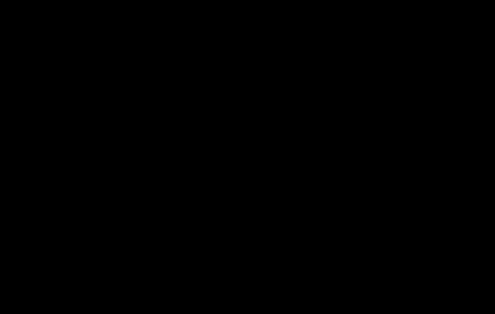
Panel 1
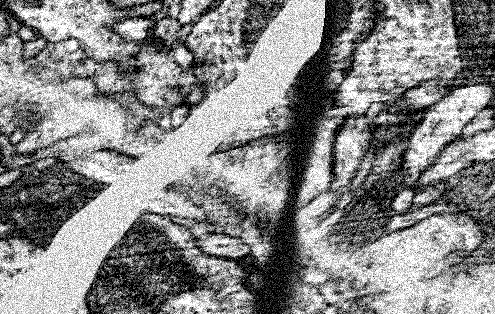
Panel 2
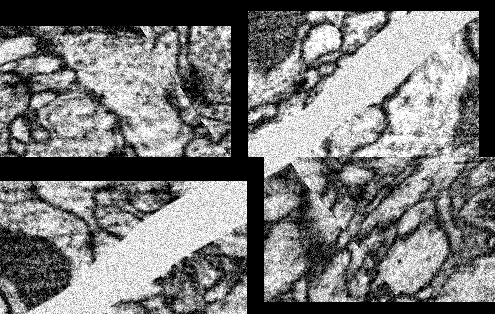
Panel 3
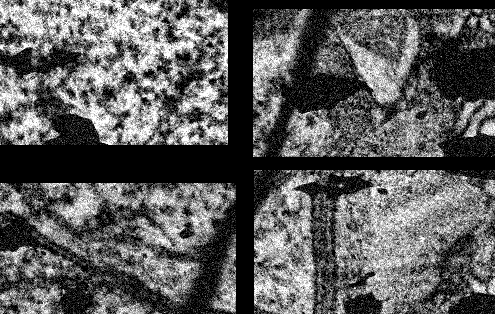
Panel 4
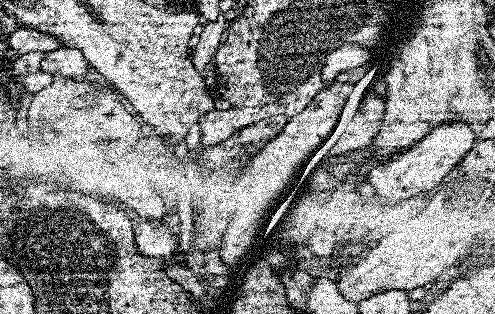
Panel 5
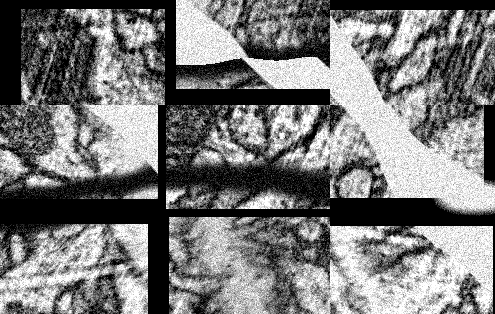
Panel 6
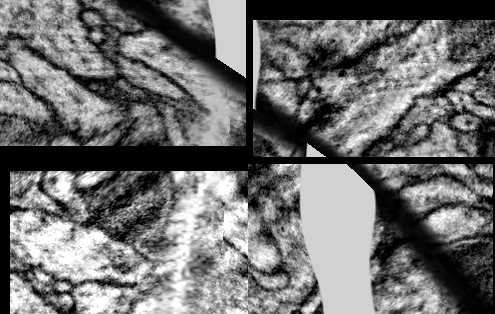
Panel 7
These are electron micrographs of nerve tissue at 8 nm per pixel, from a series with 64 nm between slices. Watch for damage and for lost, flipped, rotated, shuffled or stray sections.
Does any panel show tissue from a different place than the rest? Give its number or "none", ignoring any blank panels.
4

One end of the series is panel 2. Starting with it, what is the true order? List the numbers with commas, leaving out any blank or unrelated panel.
2, 7, 5, 6, 3

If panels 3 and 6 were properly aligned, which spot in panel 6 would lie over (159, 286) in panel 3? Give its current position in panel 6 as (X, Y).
(151, 28)

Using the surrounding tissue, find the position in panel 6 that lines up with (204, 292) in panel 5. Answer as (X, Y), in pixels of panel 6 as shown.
(181, 292)

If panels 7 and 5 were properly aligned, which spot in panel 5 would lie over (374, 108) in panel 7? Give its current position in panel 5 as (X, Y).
(128, 57)

